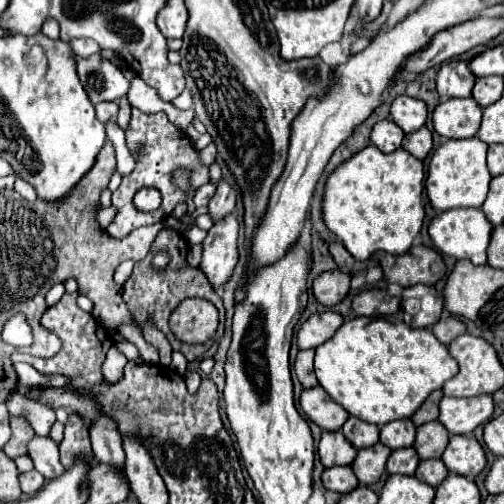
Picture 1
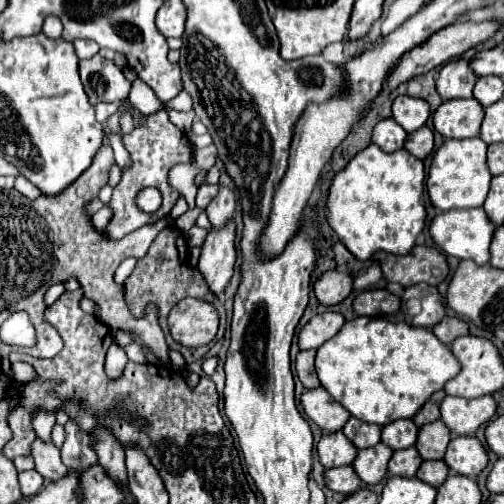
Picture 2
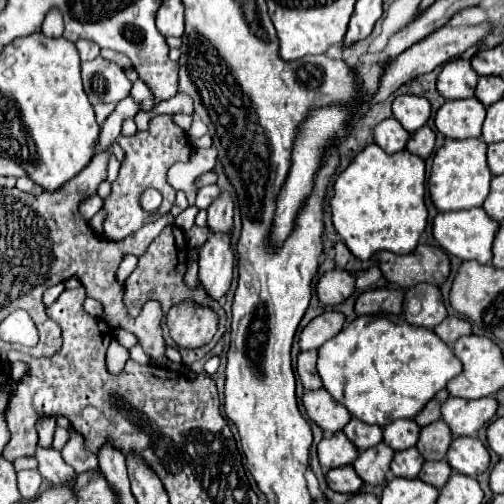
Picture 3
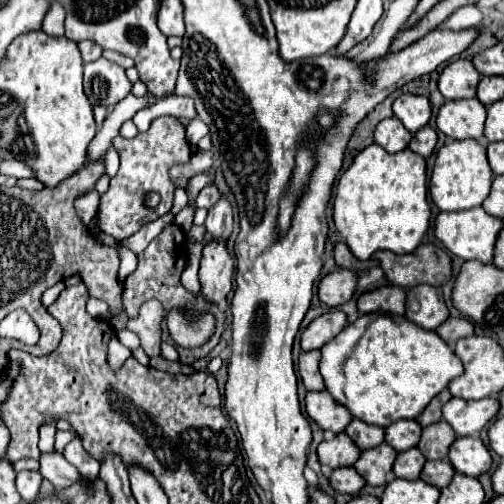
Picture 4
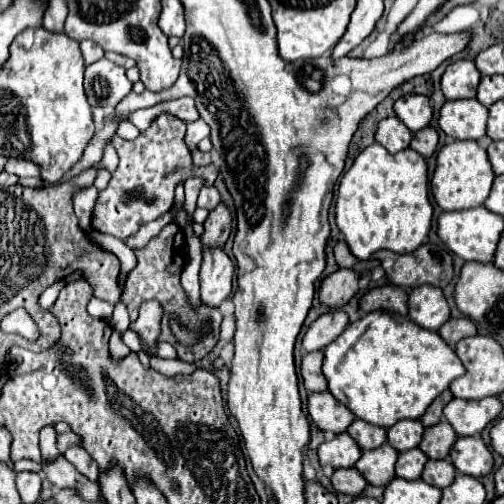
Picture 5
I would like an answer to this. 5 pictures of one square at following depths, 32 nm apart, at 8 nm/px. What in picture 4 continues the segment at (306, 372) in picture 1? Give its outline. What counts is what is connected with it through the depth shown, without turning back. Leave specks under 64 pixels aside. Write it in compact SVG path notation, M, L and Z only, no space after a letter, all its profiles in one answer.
M320 350L300 354L298 372L306 390L324 390L324 380L320 380L318 372L318 362L320 362Z

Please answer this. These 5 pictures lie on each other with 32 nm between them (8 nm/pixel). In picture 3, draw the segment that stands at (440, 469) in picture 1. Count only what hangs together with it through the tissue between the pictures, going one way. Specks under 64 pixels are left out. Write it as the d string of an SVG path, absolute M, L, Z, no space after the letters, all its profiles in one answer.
M440 460L440 462L424 462L418 478L426 484L432 484L434 488L442 488L442 484L450 478L450 472L452 468L448 466L446 460Z

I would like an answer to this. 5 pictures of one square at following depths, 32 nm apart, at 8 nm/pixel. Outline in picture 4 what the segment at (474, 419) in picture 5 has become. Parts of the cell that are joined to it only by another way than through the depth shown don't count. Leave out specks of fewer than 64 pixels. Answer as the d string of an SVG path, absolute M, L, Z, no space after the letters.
M450 398L444 408L444 420L452 426L456 436L472 436L478 434L498 412L500 402L496 398L482 400L462 400Z

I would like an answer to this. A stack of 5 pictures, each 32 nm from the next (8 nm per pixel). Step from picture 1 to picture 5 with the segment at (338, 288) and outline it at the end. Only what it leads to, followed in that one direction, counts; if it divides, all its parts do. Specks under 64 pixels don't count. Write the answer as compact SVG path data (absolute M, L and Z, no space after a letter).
M336 270L320 282L318 298L330 308L344 306L358 290L358 274L354 270Z

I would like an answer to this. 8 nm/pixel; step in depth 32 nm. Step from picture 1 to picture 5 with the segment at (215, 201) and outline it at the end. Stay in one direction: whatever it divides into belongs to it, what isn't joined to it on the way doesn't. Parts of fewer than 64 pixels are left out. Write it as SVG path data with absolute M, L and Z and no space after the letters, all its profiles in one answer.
M220 202L214 210L210 210L204 222L204 234L200 238L202 246L204 248L224 246L230 232L232 232L232 212L224 202Z

